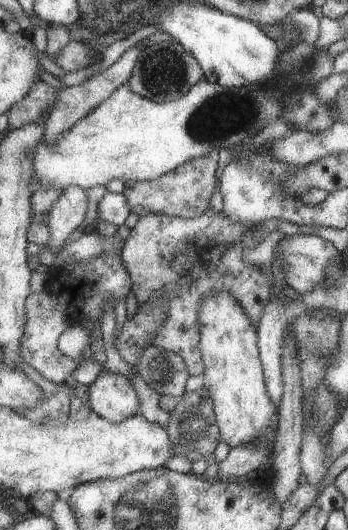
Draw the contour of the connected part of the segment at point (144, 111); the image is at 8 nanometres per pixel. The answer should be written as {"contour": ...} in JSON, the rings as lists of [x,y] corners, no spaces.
{"contour":[[[302,41],[300,44],[282,50],[278,56],[278,68],[274,68],[274,76],[270,80],[244,84],[240,88],[224,88],[219,84],[198,81],[190,87],[178,100],[156,103],[132,94],[128,90],[128,82],[124,81],[110,96],[93,108],[66,130],[56,144],[48,146],[40,140],[32,154],[32,176],[28,182],[28,190],[36,192],[38,188],[57,188],[62,190],[70,185],[87,189],[96,184],[105,185],[112,178],[125,181],[148,181],[180,166],[184,160],[206,156],[210,150],[234,147],[242,144],[244,138],[255,136],[267,124],[274,121],[282,114],[282,104],[288,96],[304,94],[304,90],[316,90],[318,82],[332,73],[330,54],[326,50],[314,48],[314,45]]]}

